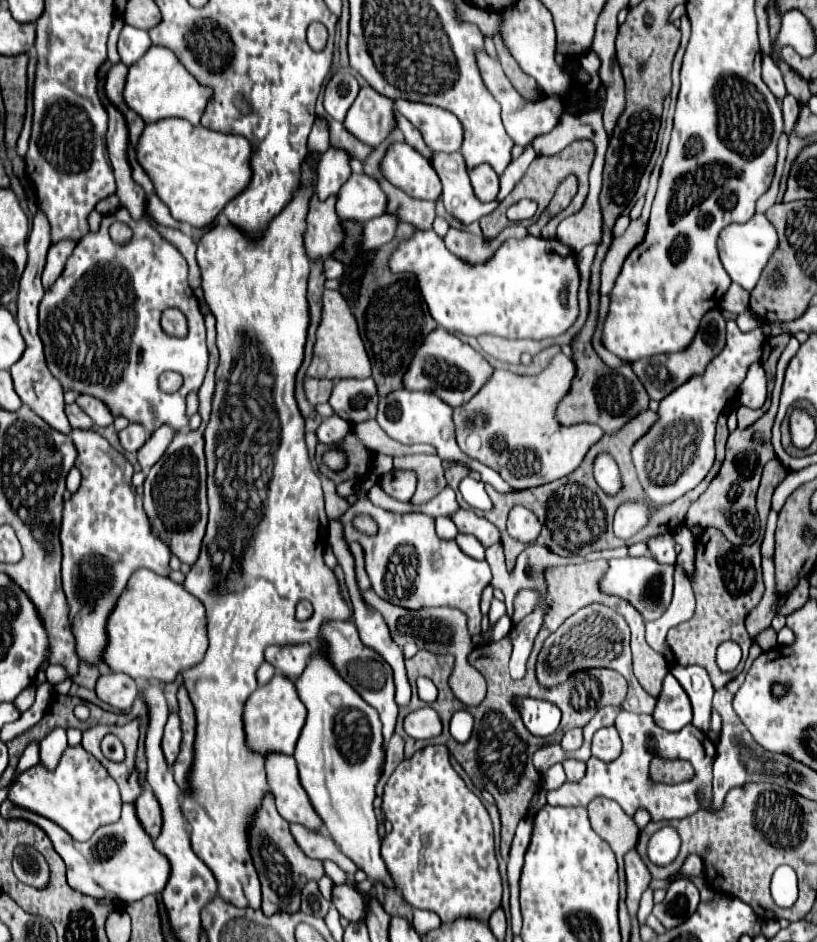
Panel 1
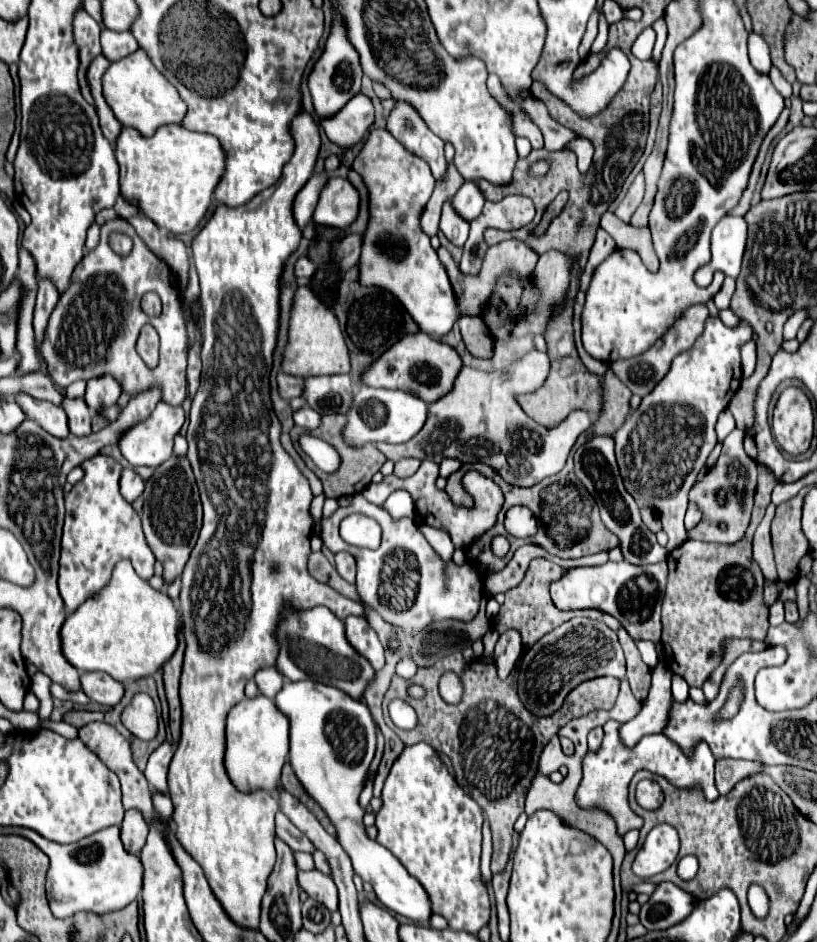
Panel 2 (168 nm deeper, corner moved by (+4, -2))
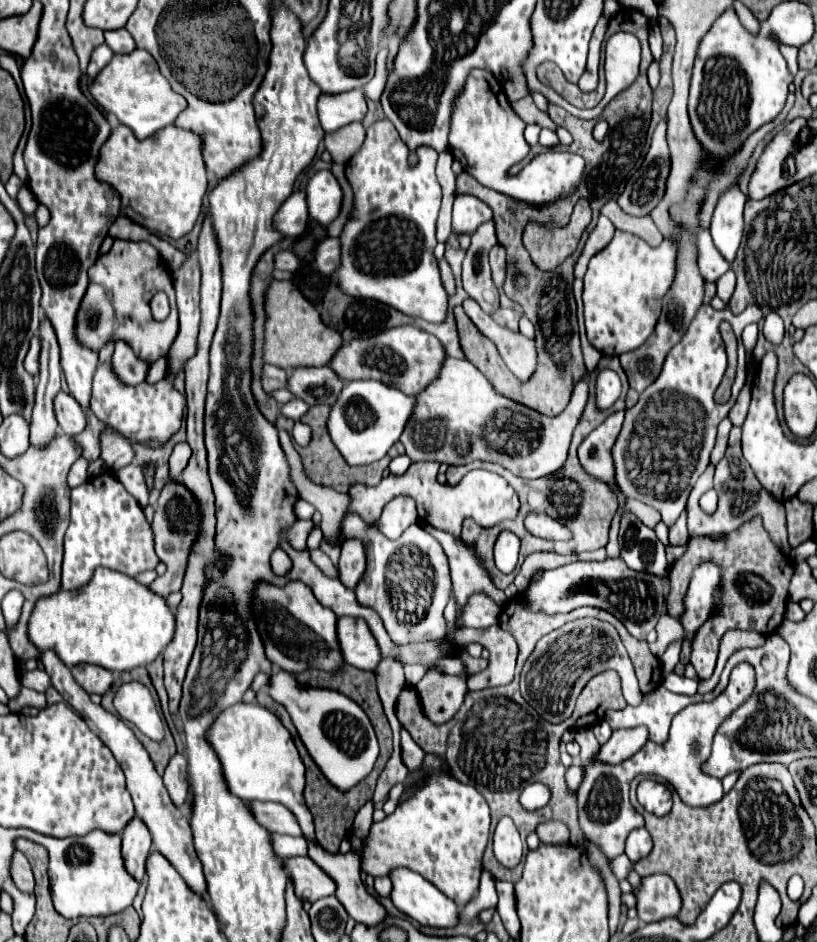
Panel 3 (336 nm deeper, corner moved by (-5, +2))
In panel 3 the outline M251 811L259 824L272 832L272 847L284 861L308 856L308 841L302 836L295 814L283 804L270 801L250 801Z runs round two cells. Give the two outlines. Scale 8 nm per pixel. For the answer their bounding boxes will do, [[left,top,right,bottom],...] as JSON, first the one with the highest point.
[[250,801,303,837],[272,833,308,861]]

